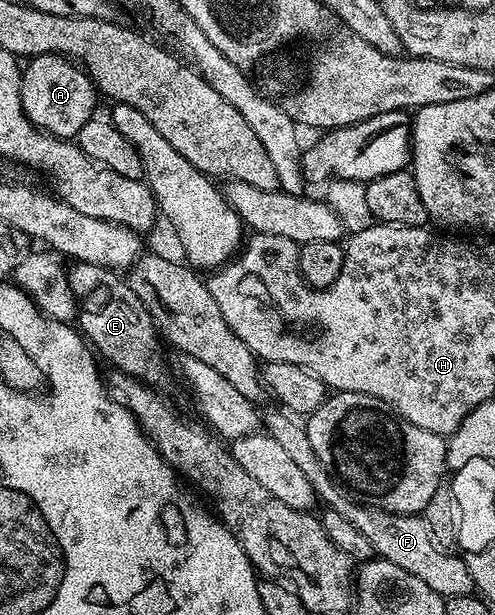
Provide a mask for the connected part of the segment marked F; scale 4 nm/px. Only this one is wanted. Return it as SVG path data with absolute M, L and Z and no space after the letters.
M272 407L269 413L265 412L262 417L263 428L274 439L278 439L278 444L286 450L286 455L290 455L290 460L306 474L306 479L310 479L310 487L316 489L317 498L321 502L325 501L323 504L327 508L342 515L342 519L350 519L350 523L354 523L354 527L358 527L358 531L362 531L362 535L370 539L372 552L379 560L394 563L397 567L402 567L402 571L410 571L410 575L418 575L418 579L422 579L426 587L445 599L473 592L467 560L455 552L437 547L432 542L432 532L423 516L414 513L387 513L384 509L377 509L375 505L353 499L318 459L314 446L310 444L307 428L296 421L299 420L295 416L276 407Z

